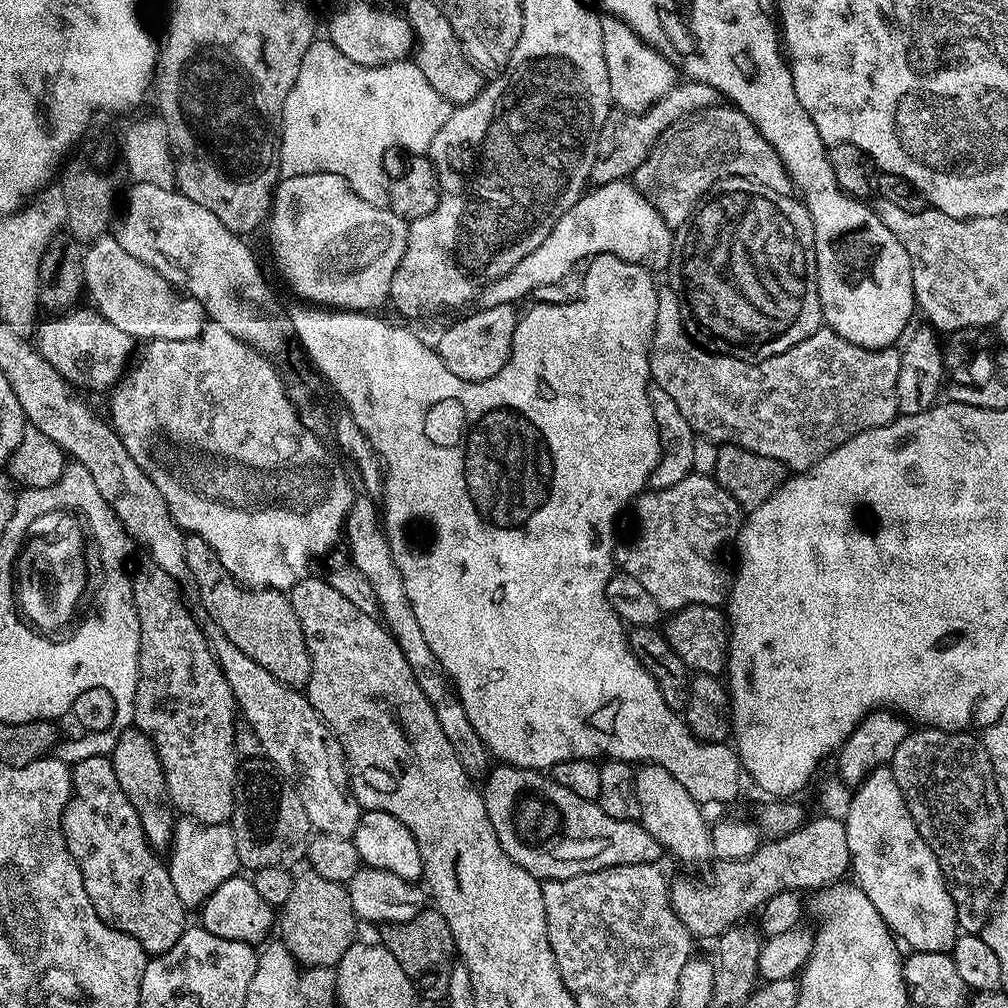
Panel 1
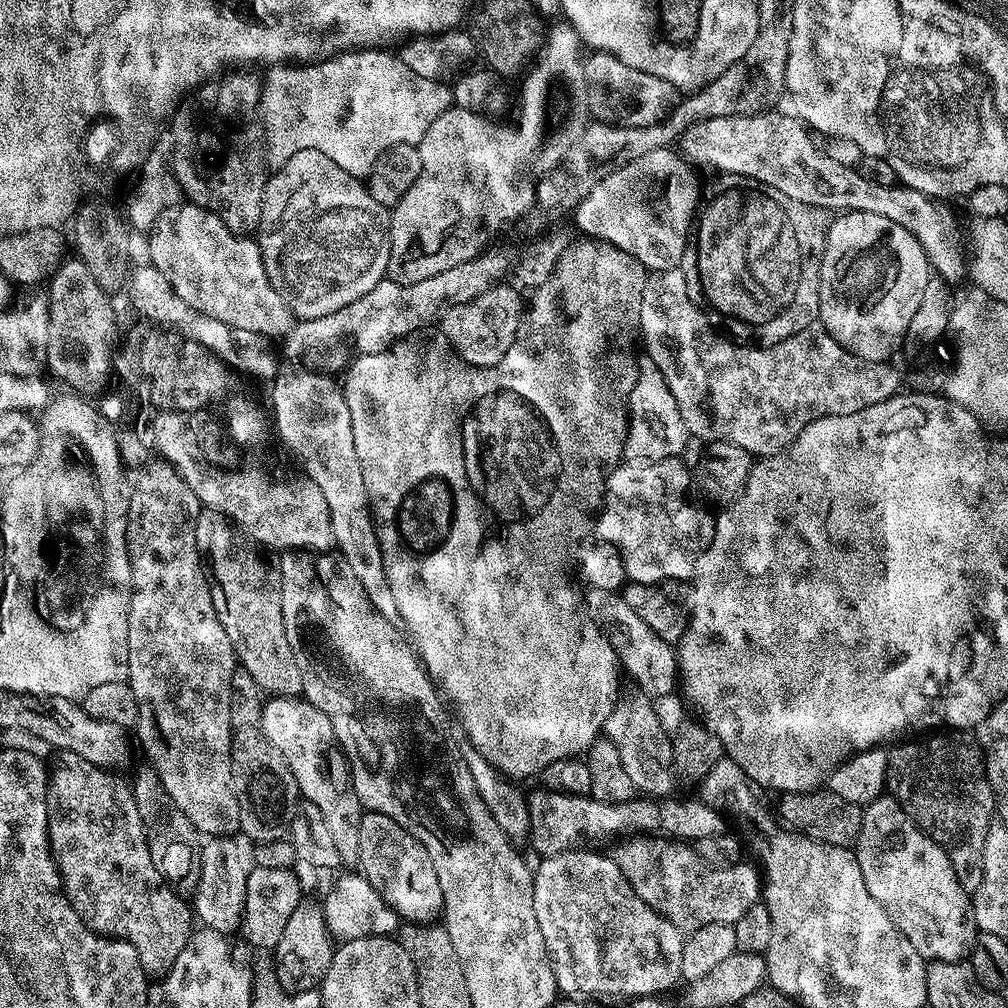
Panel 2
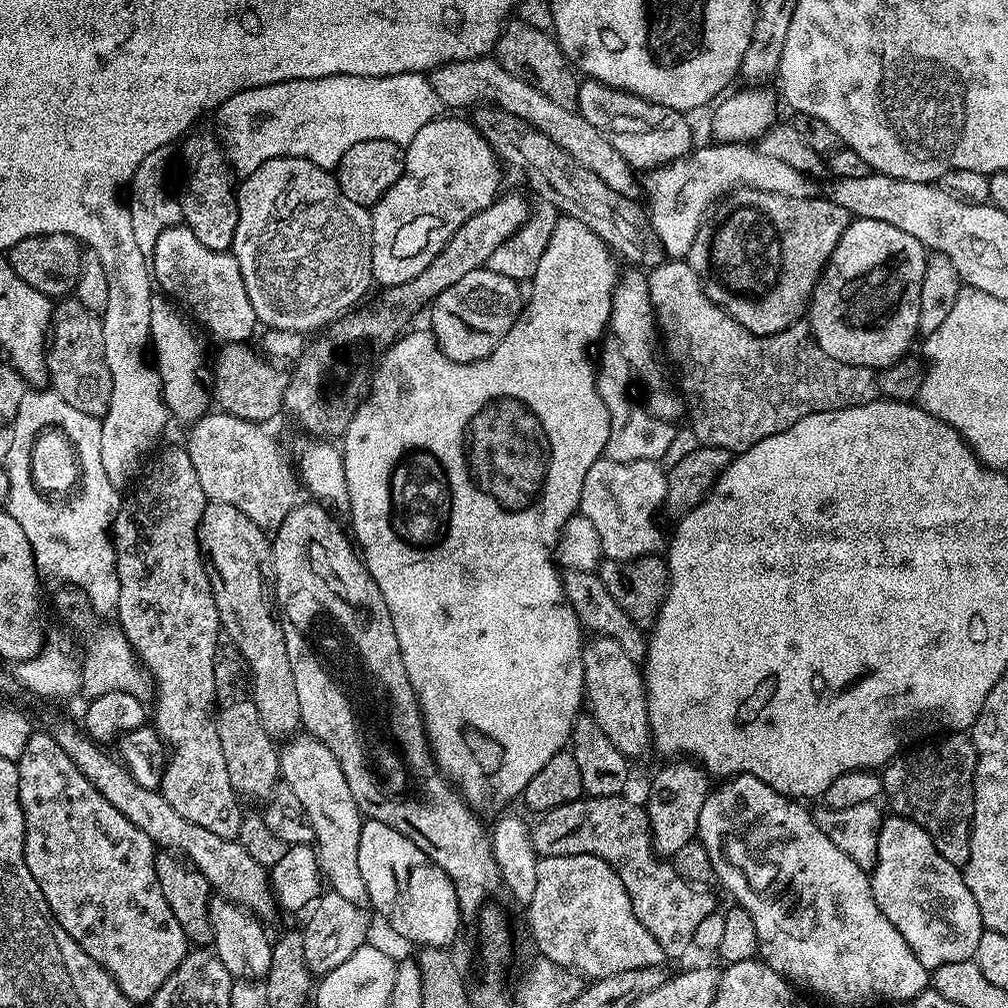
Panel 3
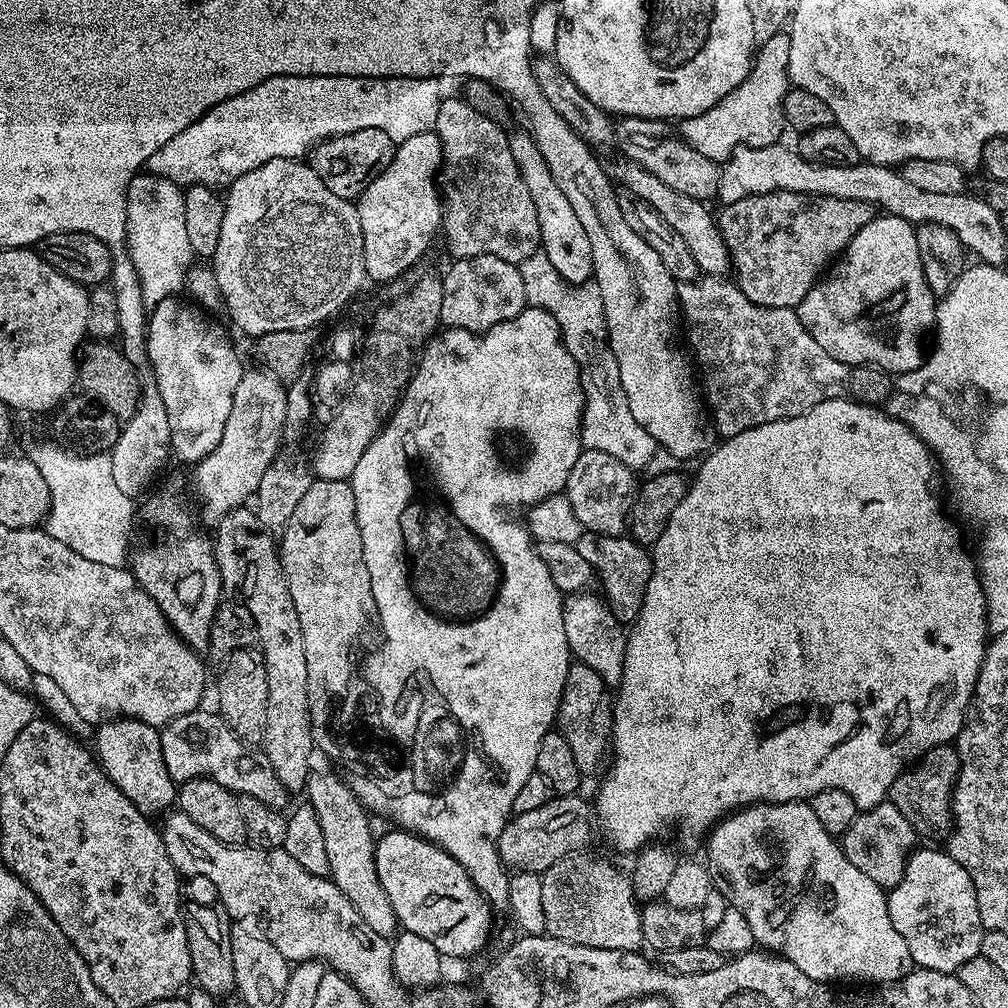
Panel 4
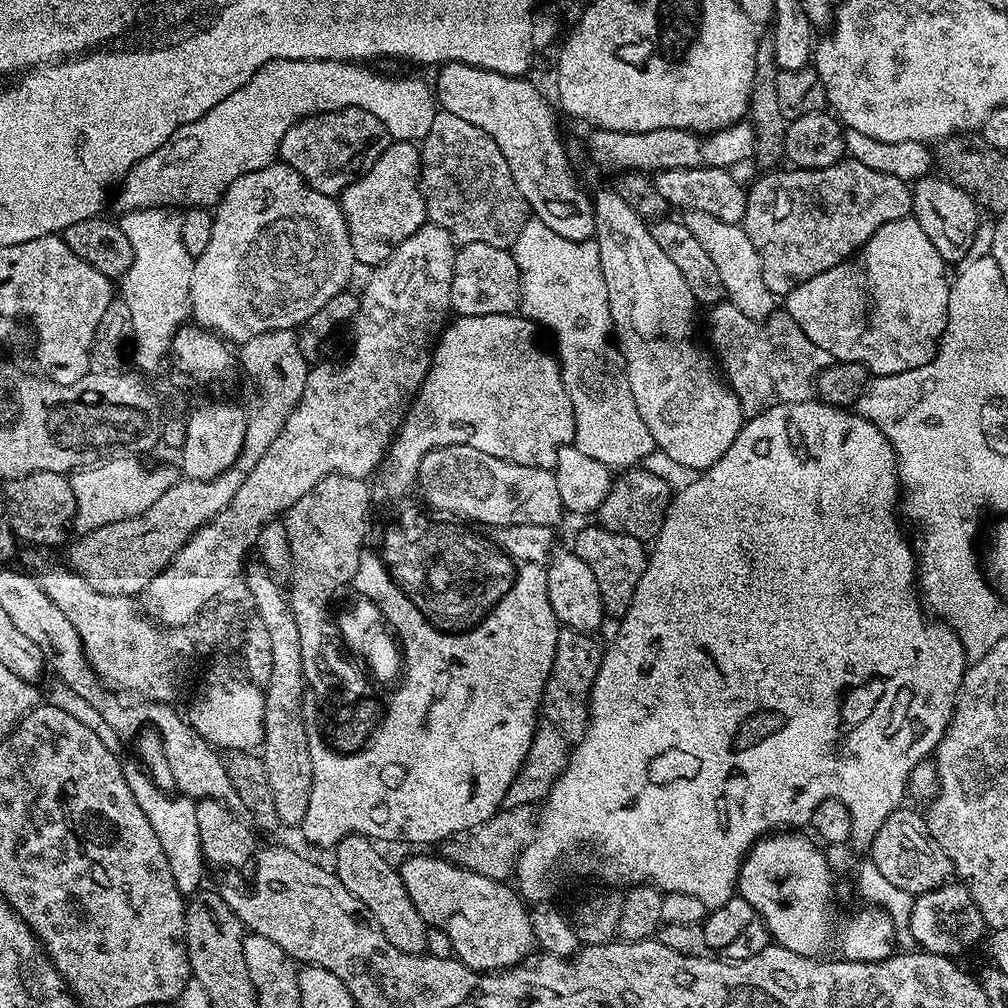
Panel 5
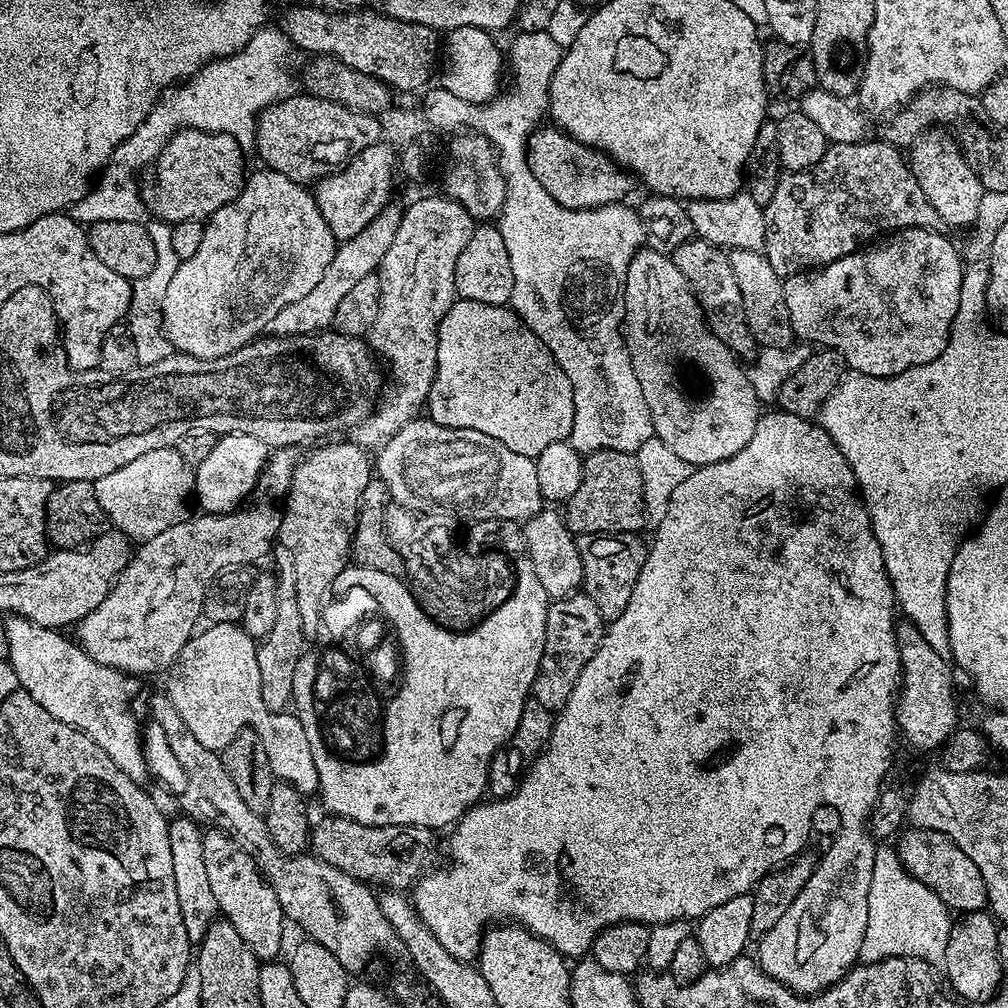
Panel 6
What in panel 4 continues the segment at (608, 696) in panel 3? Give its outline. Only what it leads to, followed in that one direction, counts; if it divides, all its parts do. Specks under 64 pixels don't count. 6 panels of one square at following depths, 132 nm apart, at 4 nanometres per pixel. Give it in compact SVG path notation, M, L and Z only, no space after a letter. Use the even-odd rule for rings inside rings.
M568 594L563 597L568 651L579 663L590 666L590 670L599 674L605 684L616 686L620 683L624 669L628 632L625 625L614 618L607 603L599 595L588 595L592 594Z

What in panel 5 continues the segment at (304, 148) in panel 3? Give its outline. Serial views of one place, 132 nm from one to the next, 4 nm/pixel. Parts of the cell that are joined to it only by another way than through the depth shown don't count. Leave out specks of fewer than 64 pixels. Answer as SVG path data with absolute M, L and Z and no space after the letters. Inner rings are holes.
M272 60L266 66L262 66L250 78L250 82L246 82L246 86L242 86L238 90L234 90L234 94L230 94L230 98L222 98L222 102L218 102L218 106L214 106L214 110L210 110L202 118L198 118L194 122L190 122L186 126L177 128L175 134L169 138L162 146L158 146L158 150L154 150L150 154L146 154L146 158L142 158L133 168L124 175L124 180L118 186L118 191L114 196L114 204L116 200L117 213L123 214L130 211L146 210L147 208L173 208L177 210L187 210L190 208L207 208L215 209L220 200L224 196L224 191L228 189L234 181L242 174L250 174L254 170L262 170L266 166L277 163L279 157L279 144L286 132L290 130L295 123L298 123L306 116L316 116L323 112L334 112L342 110L344 107L361 107L362 110L368 110L371 114L379 119L389 131L391 139L411 140L420 142L428 135L430 126L433 125L434 116L438 111L436 102L436 94L431 83L428 84L424 80L415 80L412 76L400 76L395 80L392 76L379 76L376 72L370 72L369 67L361 66L356 62L345 62L343 60Z

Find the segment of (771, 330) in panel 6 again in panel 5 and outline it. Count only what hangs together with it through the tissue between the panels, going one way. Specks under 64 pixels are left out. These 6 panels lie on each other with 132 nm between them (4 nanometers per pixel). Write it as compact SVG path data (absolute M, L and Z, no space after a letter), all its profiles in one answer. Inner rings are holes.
M690 211L683 213L682 222L690 230L690 234L694 234L694 239L705 248L706 254L710 254L714 266L718 266L727 303L755 320L764 320L777 311L777 297L766 290L766 282L762 278L762 260L758 258L758 250L754 250L754 242L750 242L744 227L722 222L711 214Z

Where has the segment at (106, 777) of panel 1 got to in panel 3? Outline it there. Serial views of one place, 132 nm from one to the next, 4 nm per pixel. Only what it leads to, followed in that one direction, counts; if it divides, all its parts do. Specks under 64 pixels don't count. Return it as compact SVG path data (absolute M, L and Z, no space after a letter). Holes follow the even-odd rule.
M33 731L18 760L18 790L24 815L24 857L38 890L46 898L54 918L112 975L133 1005L140 1006L167 985L170 974L190 951L188 935L182 930L170 902L162 894L156 877L157 849L152 840L122 814L66 758L66 750L47 731Z

